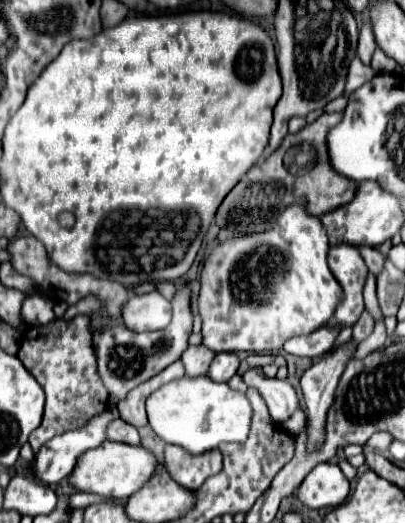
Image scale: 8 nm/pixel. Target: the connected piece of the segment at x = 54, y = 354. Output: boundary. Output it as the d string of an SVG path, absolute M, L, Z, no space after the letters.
M75 315L73 319L53 319L45 325L27 327L23 331L17 357L45 391L43 421L29 435L29 443L35 453L55 435L81 429L87 425L87 421L91 421L91 417L107 411L107 389L103 387L103 381L97 373L93 327L87 315Z

